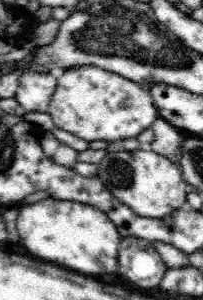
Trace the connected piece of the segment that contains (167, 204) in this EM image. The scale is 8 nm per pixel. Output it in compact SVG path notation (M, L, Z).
M151 148L107 152L96 166L96 175L103 185L141 217L164 218L186 205L186 183L181 169L169 158L155 153Z

